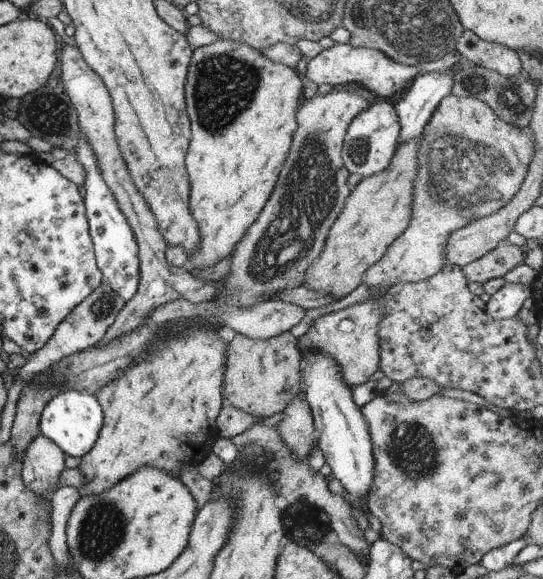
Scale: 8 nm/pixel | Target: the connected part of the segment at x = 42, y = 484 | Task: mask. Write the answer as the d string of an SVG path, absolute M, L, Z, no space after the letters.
M37 432L22 453L20 477L28 491L47 499L57 489L65 455L50 439Z

